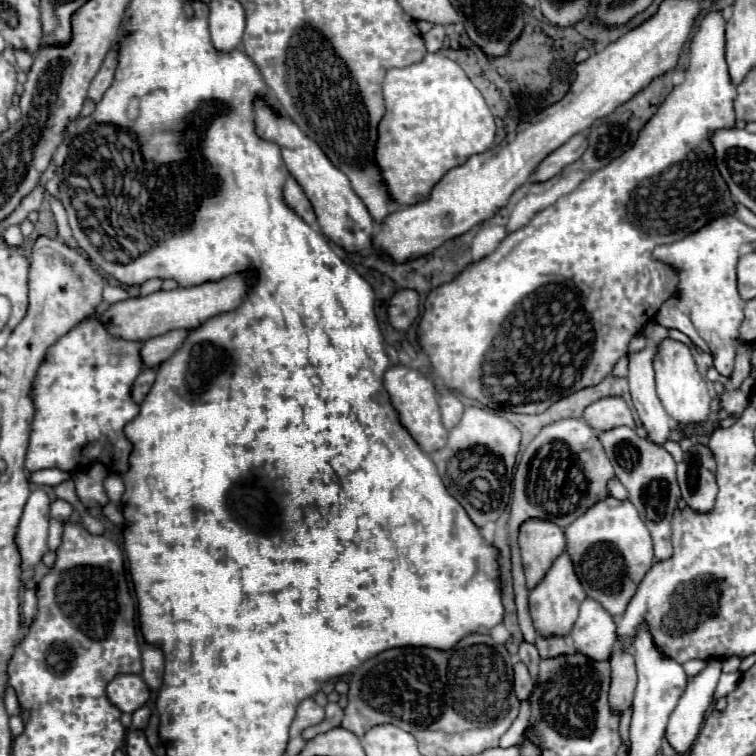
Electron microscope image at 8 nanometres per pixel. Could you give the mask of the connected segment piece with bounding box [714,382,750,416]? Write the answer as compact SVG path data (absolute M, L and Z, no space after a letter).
M716 382L714 384L714 392L716 394L720 394L720 400L722 400L722 408L726 410L726 412L732 412L732 414L736 414L736 416L740 416L746 408L748 408L748 394L744 394L744 392L740 392L738 388L734 390L734 388L726 388L724 384L720 384L720 382Z

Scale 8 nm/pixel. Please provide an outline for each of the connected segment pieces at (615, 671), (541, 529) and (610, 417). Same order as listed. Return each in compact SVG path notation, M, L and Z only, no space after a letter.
M616 646L610 656L612 666L612 684L610 684L610 706L618 712L624 712L632 704L636 688L636 666L630 650Z
M530 518L520 526L518 546L522 552L526 584L528 588L534 588L544 578L552 562L564 552L564 530L552 522Z
M608 396L608 398L596 400L594 404L590 404L584 410L584 420L596 432L604 432L604 430L610 430L616 426L634 428L632 412L630 412L628 404L624 402L624 398L620 398L620 396Z

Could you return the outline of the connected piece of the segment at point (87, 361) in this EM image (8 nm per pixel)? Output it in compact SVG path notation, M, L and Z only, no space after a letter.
M92 316L48 348L44 366L36 372L36 382L32 382L36 414L32 418L26 470L60 468L70 472L72 468L88 468L96 460L118 474L128 470L132 442L124 436L124 426L140 412L130 394L144 366L140 346L142 342L128 342L108 334L106 324Z

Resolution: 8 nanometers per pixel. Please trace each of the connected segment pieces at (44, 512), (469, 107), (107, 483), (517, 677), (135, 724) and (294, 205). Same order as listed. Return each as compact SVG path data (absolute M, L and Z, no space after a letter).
M36 488L24 506L24 514L16 532L16 544L22 554L22 580L28 588L36 586L32 580L32 570L48 550L46 538L50 504L52 500L48 498L48 494L42 488Z
M426 54L426 56L424 56L420 62L416 62L416 64L410 64L410 66L406 66L406 68L392 68L392 70L388 70L386 76L384 76L384 82L382 82L382 92L384 92L384 102L386 102L386 114L384 114L384 118L382 118L380 124L378 124L378 140L376 140L376 154L374 154L374 158L376 158L376 164L380 166L380 176L384 178L384 184L388 186L388 196L390 196L392 202L396 202L398 206L418 204L418 202L422 202L424 198L428 198L428 194L430 194L430 190L434 188L434 184L436 184L448 170L452 170L454 166L464 164L472 154L482 154L482 152L488 150L488 148L492 146L492 142L494 142L494 134L496 134L494 116L492 116L490 108L486 106L480 90L470 82L470 78L464 74L464 70L462 70L456 62L448 60L448 58L442 56L442 54Z
M108 476L108 478L104 480L104 490L106 490L110 502L120 504L120 500L122 500L122 496L124 496L124 484L122 484L120 476Z
M522 662L514 664L514 692L516 692L516 698L520 702L528 700L532 688L534 688L534 682L532 682L532 678L528 674L528 668Z
M142 706L140 710L136 710L136 712L132 714L132 728L136 728L136 730L146 728L148 718L150 718L150 708L148 708L148 706Z
M288 178L286 184L284 184L284 202L308 224L314 224L316 222L316 216L314 216L314 210L312 210L312 204L310 200L306 198L304 190L300 188L300 184L294 180L294 178Z

